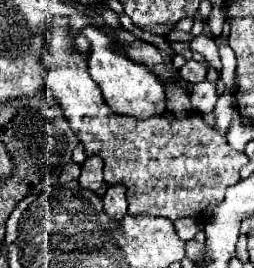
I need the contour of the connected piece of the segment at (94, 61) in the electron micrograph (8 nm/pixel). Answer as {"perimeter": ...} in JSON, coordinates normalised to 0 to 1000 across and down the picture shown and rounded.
{"perimeter":[[[346,90],[315,127],[354,157],[346,201],[346,276],[378,291],[402,321],[402,351],[417,351],[417,388],[449,425],[496,425],[528,440],[583,440],[598,425],[638,425],[654,410],[646,381],[646,306],[622,299],[606,269],[591,269],[567,239],[535,239],[488,194],[465,187],[449,142],[402,104]]]}

